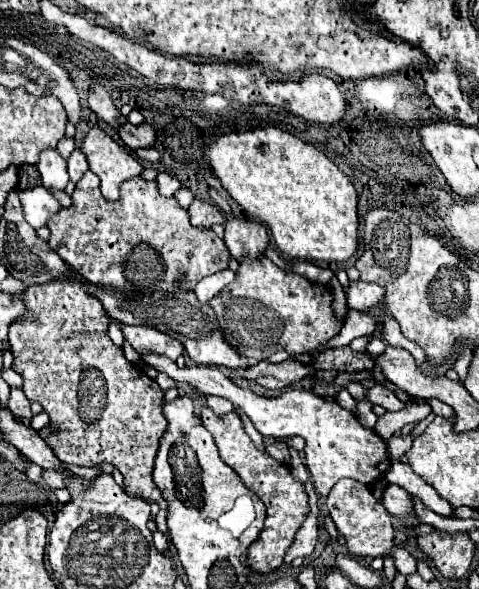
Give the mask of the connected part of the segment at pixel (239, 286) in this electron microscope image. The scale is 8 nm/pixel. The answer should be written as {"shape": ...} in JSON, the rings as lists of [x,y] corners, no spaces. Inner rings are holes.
{"shape":[[[265,256],[259,260],[239,260],[233,284],[219,292],[209,304],[217,314],[227,342],[247,358],[249,364],[259,364],[277,350],[285,350],[291,356],[317,352],[337,336],[343,326],[343,320],[333,312],[333,294],[325,284],[313,284],[303,276],[285,272]],[[259,304],[271,310],[259,310]]]}

